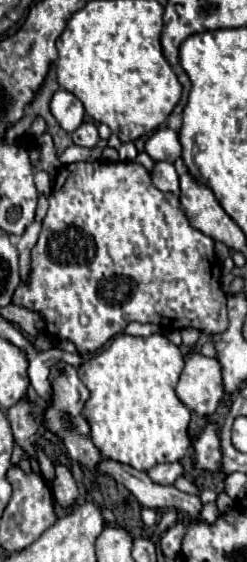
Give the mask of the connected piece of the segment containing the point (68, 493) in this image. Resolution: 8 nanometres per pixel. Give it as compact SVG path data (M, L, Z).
M56 466L56 480L52 484L54 488L54 498L58 504L62 506L72 506L78 498L78 488L76 488L76 482L70 474L70 470L66 466Z

